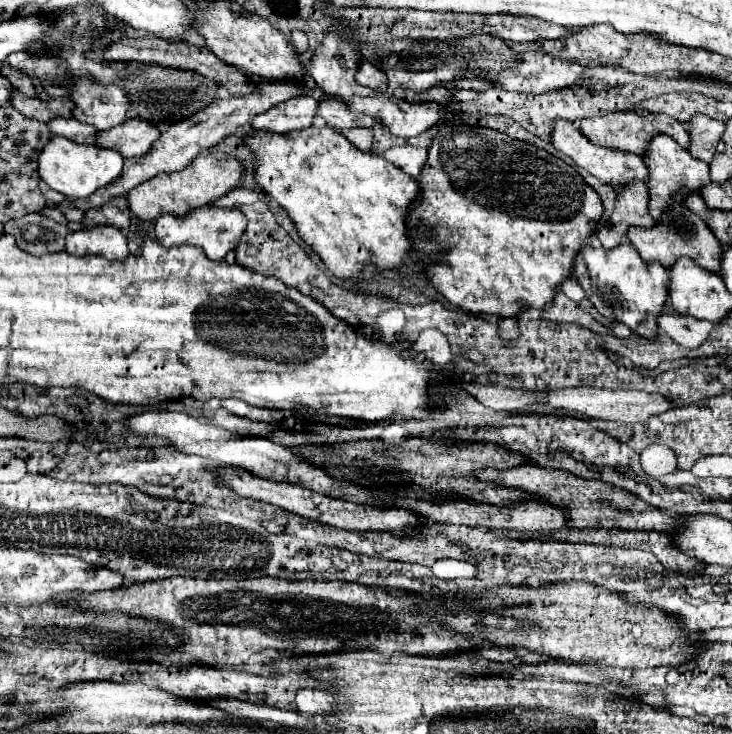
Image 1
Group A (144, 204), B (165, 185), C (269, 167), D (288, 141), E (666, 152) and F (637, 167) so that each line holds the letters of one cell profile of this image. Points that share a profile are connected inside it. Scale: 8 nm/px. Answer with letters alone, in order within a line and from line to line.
A B
C D
E
F

